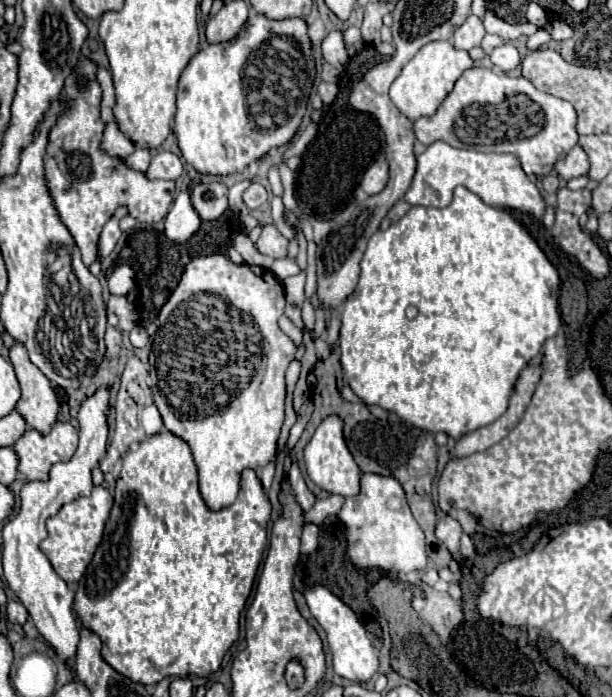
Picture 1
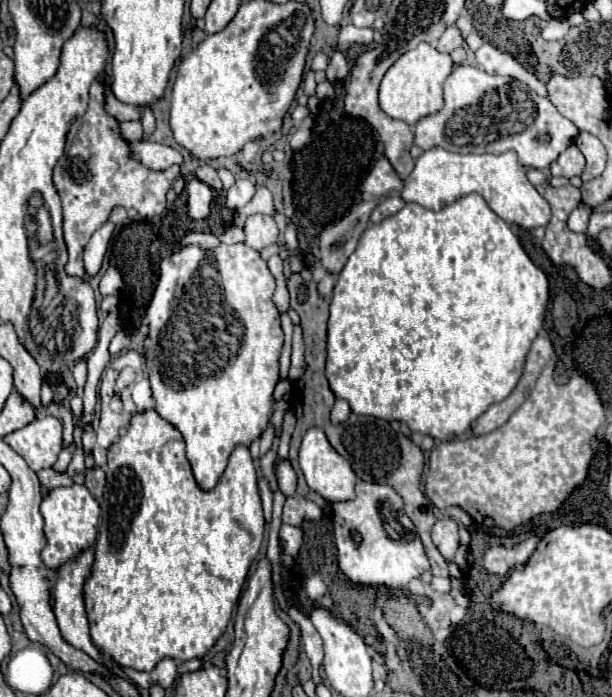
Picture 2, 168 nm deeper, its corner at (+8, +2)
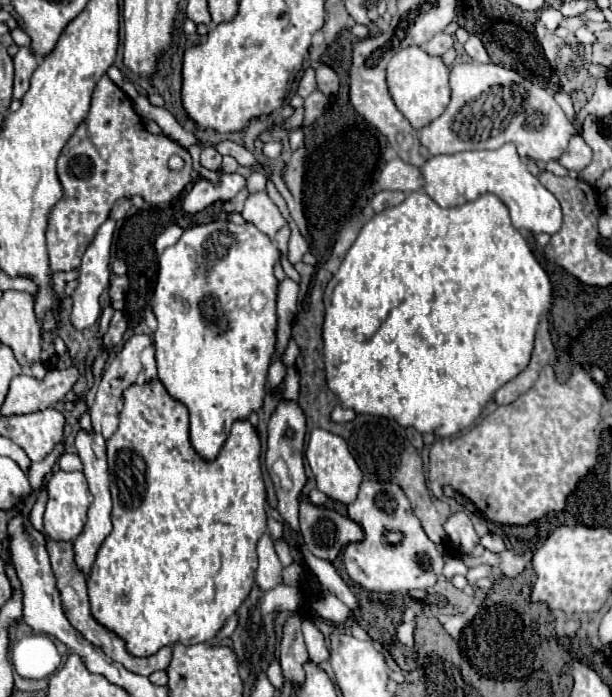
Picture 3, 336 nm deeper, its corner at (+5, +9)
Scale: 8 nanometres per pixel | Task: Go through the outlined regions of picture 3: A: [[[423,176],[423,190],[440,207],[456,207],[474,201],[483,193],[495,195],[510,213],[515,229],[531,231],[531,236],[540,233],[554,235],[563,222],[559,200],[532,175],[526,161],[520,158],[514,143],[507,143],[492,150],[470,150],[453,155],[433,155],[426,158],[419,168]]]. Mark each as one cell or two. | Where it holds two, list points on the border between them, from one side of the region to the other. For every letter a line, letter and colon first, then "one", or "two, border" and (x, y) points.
A: one

